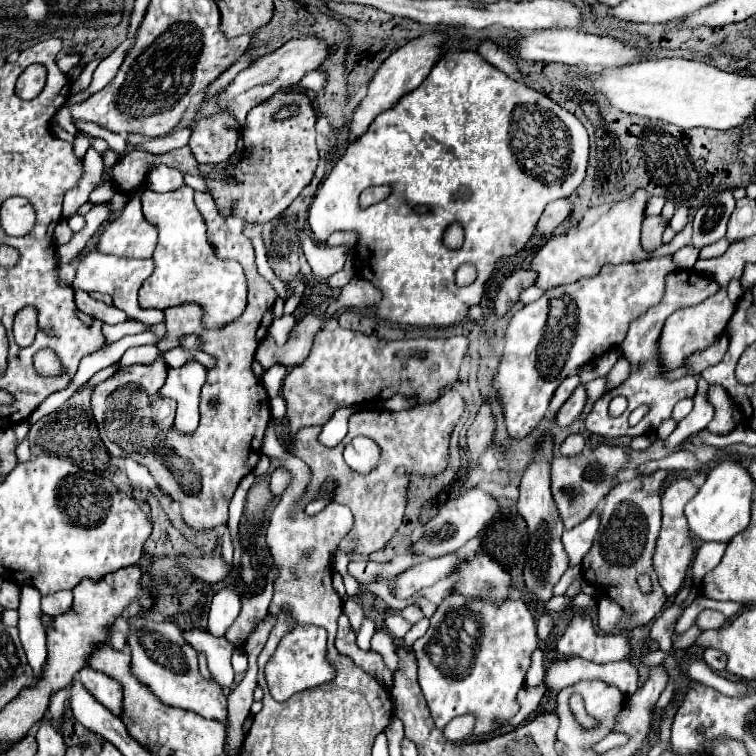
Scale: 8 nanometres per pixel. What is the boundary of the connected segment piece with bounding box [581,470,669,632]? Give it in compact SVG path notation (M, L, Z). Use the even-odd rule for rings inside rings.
M657 470L651 476L633 478L627 482L617 484L609 494L603 498L603 518L599 532L587 558L581 562L583 578L589 584L599 586L605 590L613 600L617 600L623 608L623 618L619 622L621 632L629 632L633 628L649 624L667 604L667 596L657 582L657 574L653 570L653 548L661 528L661 502L659 492L665 484L669 472ZM639 574L649 574L653 580L653 592L643 594L637 584Z

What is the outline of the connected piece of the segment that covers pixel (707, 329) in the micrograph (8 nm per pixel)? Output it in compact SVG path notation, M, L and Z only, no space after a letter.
M721 288L717 294L713 294L711 298L707 298L707 302L701 302L699 306L689 306L689 308L681 308L673 312L667 318L663 332L661 332L661 340L659 340L663 364L667 368L679 368L691 354L707 348L717 336L723 334L733 312L735 312L735 304L727 298L725 288Z

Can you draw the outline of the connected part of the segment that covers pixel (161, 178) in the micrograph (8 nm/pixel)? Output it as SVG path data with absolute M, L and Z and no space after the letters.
M159 166L151 172L149 178L149 188L157 190L157 192L171 192L183 186L183 174L175 168L169 166Z

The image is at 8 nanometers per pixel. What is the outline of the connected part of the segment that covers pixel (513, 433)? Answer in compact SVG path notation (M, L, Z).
M671 256L617 266L605 264L595 278L581 278L573 284L551 288L539 300L519 308L513 314L505 334L507 336L505 350L493 378L493 386L499 390L501 404L505 408L505 424L511 438L523 438L531 434L533 428L537 428L537 424L547 414L553 392L567 376L575 374L575 370L581 368L585 362L591 362L593 358L621 344L621 340L627 334L629 322L639 318L655 302L659 302L659 298L663 298L663 278L669 272L675 272Z

